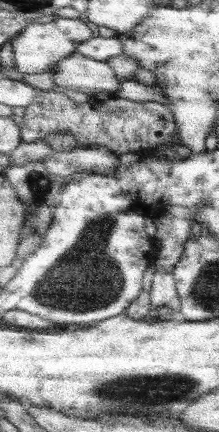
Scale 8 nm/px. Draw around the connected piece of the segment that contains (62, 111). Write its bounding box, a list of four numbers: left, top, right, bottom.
[21,87,178,156]

